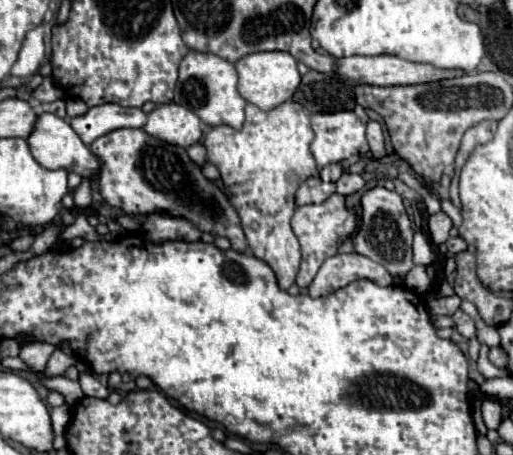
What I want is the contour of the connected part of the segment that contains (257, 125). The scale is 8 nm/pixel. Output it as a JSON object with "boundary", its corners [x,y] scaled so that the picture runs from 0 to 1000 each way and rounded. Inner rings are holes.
{"boundary":[[[556,222],[520,248],[497,231],[481,231],[470,288],[427,275],[415,279],[396,310],[404,349],[427,371],[439,424],[462,455],[489,556],[536,596],[552,640],[575,622],[587,574],[583,530],[567,503],[575,424],[595,393],[622,380],[602,327],[610,310],[602,262],[602,248],[575,222]]]}

